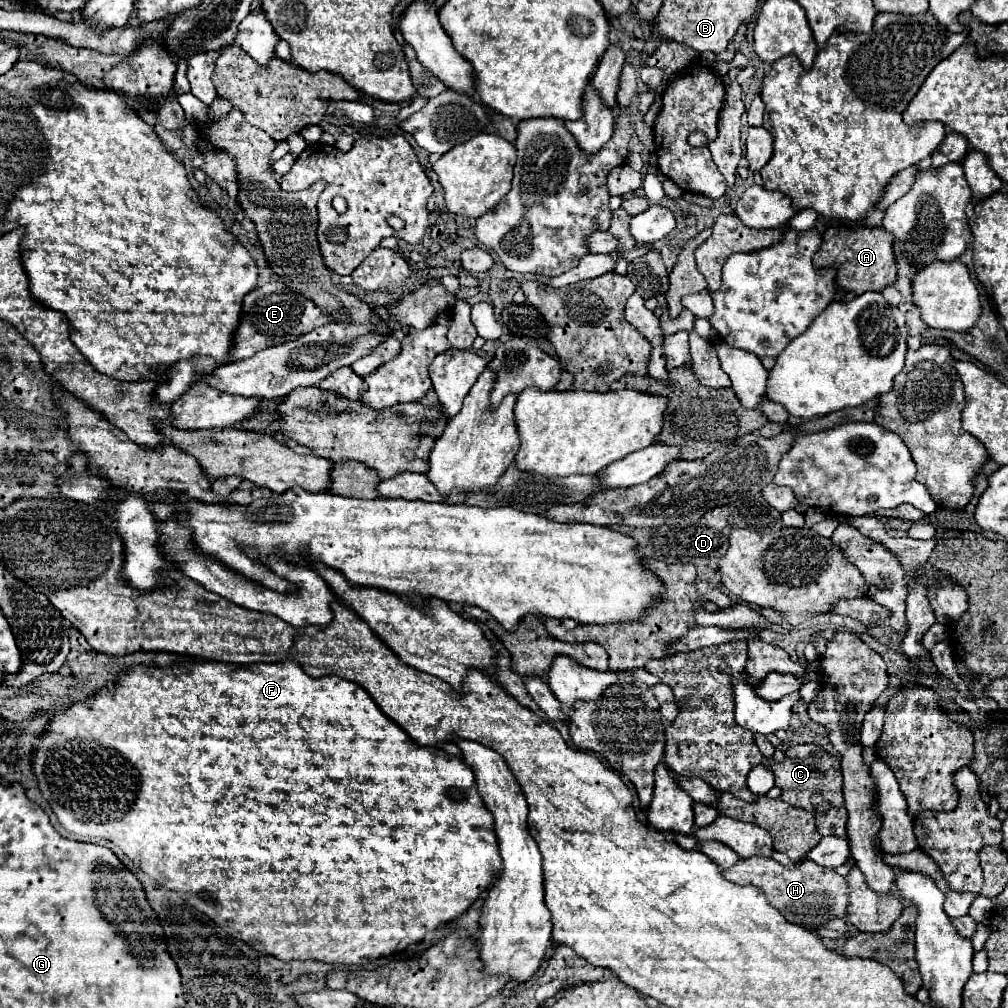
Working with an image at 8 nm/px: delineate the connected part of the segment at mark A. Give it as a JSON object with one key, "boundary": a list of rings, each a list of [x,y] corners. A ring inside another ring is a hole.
{"boundary":[[[834,223],[822,235],[822,245],[814,253],[816,267],[836,267],[838,287],[862,295],[864,291],[880,291],[896,281],[896,261],[892,249],[894,237],[882,227],[868,227],[866,223],[846,227]]]}

